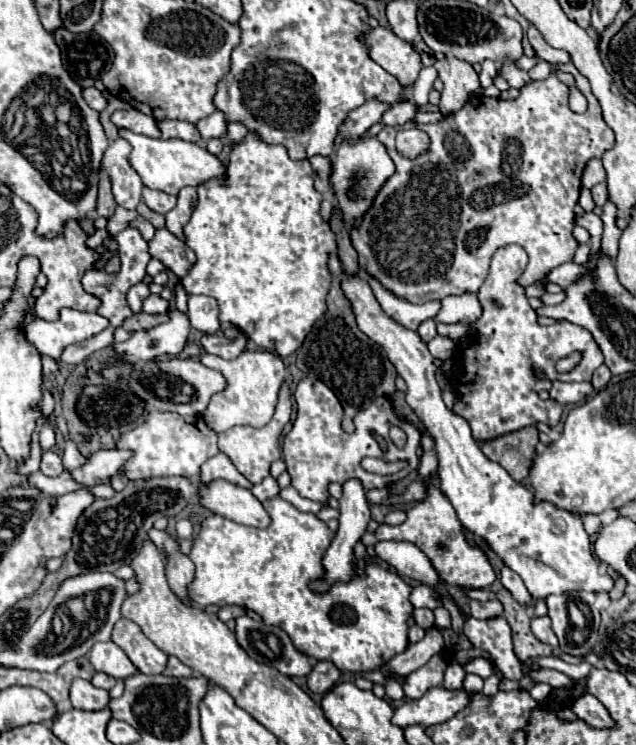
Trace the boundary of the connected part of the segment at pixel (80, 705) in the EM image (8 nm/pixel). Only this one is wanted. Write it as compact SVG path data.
M74 679L72 687L70 687L70 701L72 701L74 709L100 711L108 705L110 697L108 697L108 691L94 687L90 681Z

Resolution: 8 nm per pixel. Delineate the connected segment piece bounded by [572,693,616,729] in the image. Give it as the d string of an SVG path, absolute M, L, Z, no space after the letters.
M584 693L580 699L574 701L572 711L578 715L578 719L586 721L592 727L600 727L600 729L610 729L614 727L614 719L610 717L610 713L606 711L606 707L590 693Z

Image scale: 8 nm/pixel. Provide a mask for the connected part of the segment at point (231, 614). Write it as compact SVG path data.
M226 605L226 607L222 607L220 611L218 611L218 617L222 619L222 621L228 621L228 619L236 619L236 617L240 617L240 615L244 615L246 611L242 609L242 607L236 607L236 605Z

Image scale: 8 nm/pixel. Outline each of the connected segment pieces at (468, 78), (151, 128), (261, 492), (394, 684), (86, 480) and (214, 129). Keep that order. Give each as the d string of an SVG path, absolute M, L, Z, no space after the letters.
M444 57L434 63L438 71L438 79L444 83L440 111L442 115L450 115L464 107L470 93L480 87L478 73L468 61L456 57Z
M128 109L128 111L116 111L112 115L112 123L116 127L124 127L130 129L134 133L158 139L160 137L160 129L156 125L156 121L152 117L146 117L144 113L138 113L136 109Z
M266 477L262 483L258 483L258 485L252 487L252 493L254 493L254 497L256 497L258 501L266 501L266 499L270 499L270 497L276 497L276 495L280 493L280 487L278 487L276 479Z
M388 681L388 683L384 685L384 689L386 689L386 697L388 697L388 699L394 699L394 701L404 699L404 691L402 691L402 685L400 685L398 681Z
M108 449L108 451L98 451L92 457L88 457L88 463L74 469L72 477L84 485L98 485L98 483L108 483L112 475L120 475L122 461L126 461L130 453L122 453L118 449Z
M216 109L216 111L210 113L208 117L200 119L200 121L196 123L196 129L198 129L200 135L202 135L202 143L206 143L206 141L210 141L210 139L220 139L220 137L226 135L226 129L228 129L226 115Z

